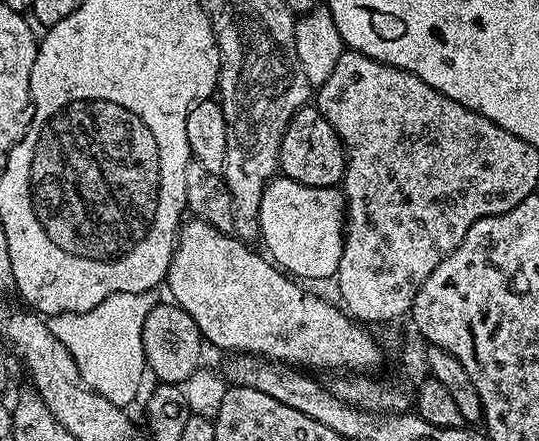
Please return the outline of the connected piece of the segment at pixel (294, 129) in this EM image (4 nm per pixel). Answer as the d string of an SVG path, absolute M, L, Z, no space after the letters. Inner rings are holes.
M306 104L287 124L279 148L279 170L282 175L308 186L337 186L345 176L345 146L316 105Z

